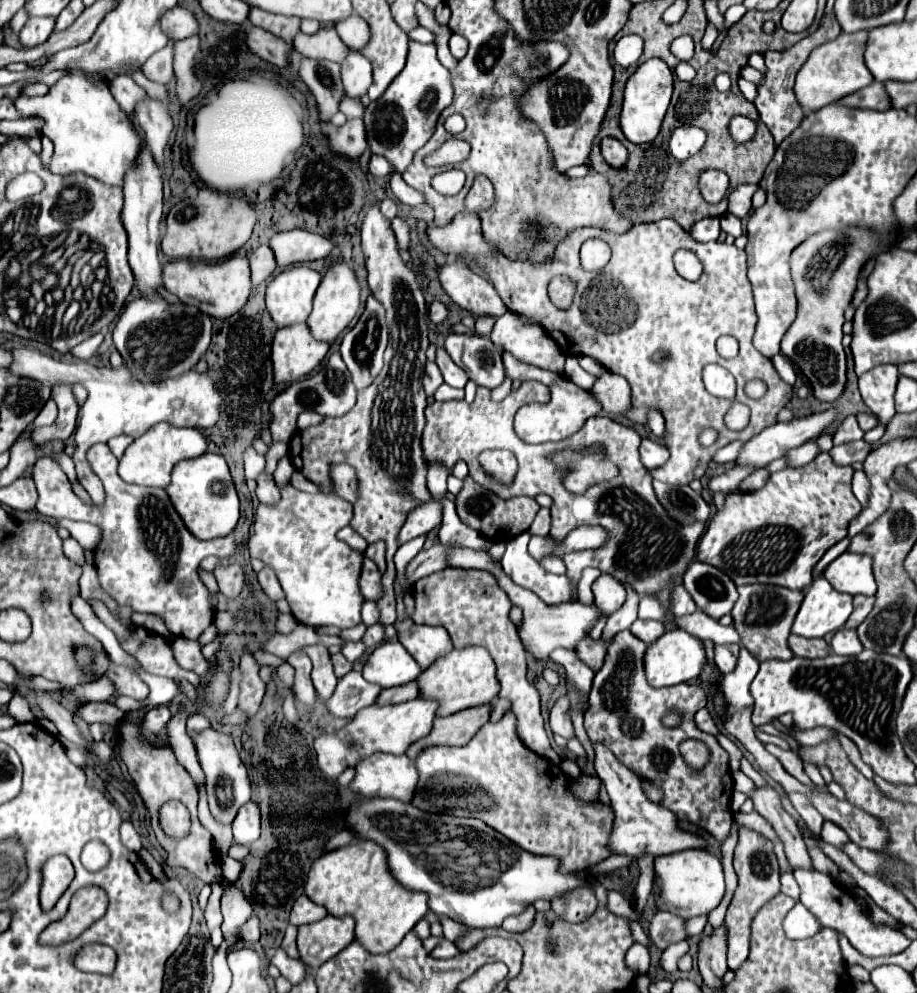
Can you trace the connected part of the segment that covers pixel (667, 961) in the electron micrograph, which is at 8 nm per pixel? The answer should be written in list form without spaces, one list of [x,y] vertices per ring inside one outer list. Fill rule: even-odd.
[[[681,940],[681,942],[675,942],[671,946],[667,946],[661,954],[661,966],[667,974],[675,974],[679,968],[677,968],[677,960],[689,952],[689,944],[687,940]]]

